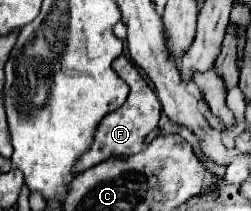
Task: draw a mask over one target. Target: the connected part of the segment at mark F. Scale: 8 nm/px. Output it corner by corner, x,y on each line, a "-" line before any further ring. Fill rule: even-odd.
120,55
114,63
112,63
114,71
120,75
120,77
128,77
130,81
130,95
126,99
126,103
118,109
118,111
112,111
108,113
100,125
98,125
98,131
96,131
96,137
94,137
94,145
90,147
88,153
82,155
82,159
76,163
76,169
74,173
80,173
88,167
94,167
96,163
108,159
108,157
126,157
126,155
134,155
138,151
144,149
144,137
156,129
158,121
160,121
160,113
162,113
162,105
156,97
156,93
150,89
148,81
140,75
138,67
124,55

